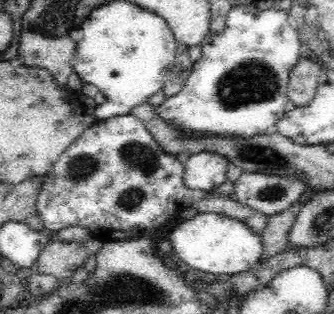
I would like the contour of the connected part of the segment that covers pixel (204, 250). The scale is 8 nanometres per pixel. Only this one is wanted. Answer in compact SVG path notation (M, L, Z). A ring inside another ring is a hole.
M198 213L185 220L173 232L169 232L169 240L181 262L209 274L237 275L263 259L260 236L242 221L218 213Z

